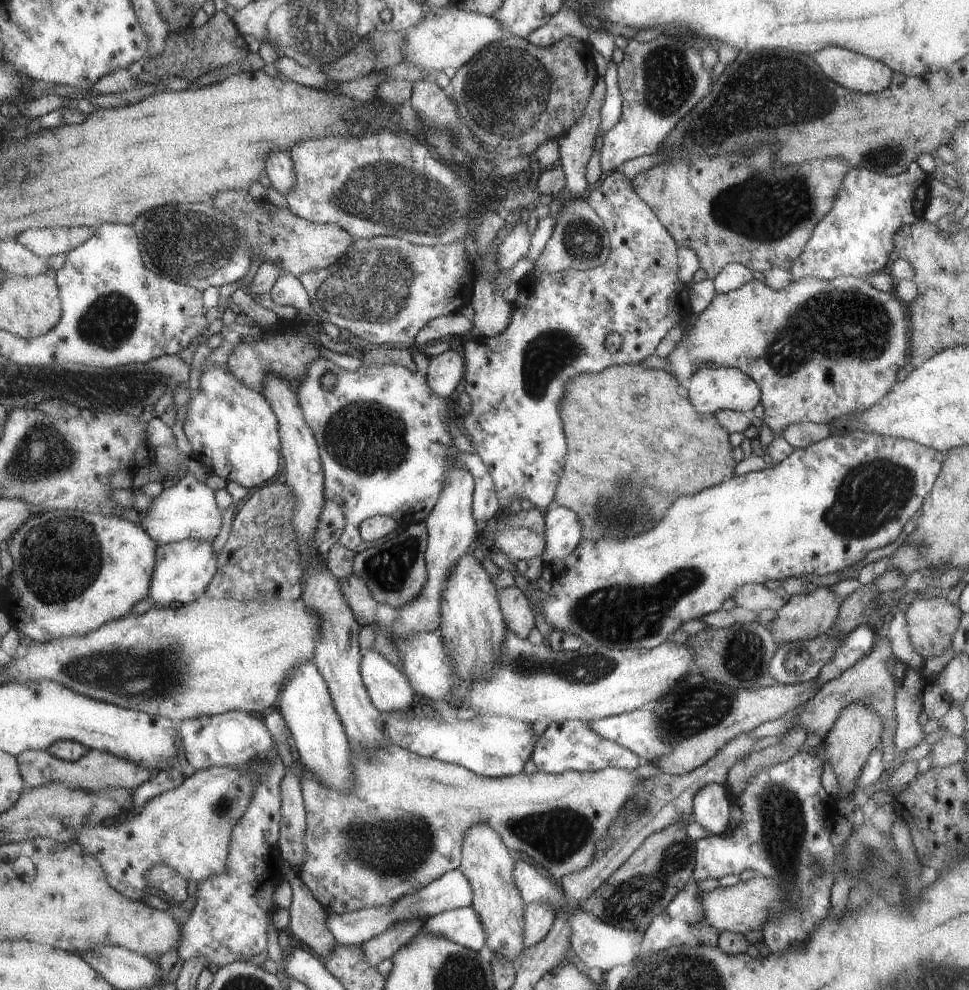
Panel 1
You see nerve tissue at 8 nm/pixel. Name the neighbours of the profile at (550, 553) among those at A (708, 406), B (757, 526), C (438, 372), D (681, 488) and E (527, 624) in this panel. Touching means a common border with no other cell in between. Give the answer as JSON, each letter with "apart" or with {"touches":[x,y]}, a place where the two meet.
{"A":"apart","B":{"touches":[565,555]},"C":"apart","D":{"touches":[573,514]},"E":"apart"}

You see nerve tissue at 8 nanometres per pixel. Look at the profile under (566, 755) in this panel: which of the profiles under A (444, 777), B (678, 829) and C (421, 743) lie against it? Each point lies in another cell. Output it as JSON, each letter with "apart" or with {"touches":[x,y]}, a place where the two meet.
{"A":{"touches":[584,771]},"B":"apart","C":{"touches":[534,747]}}

